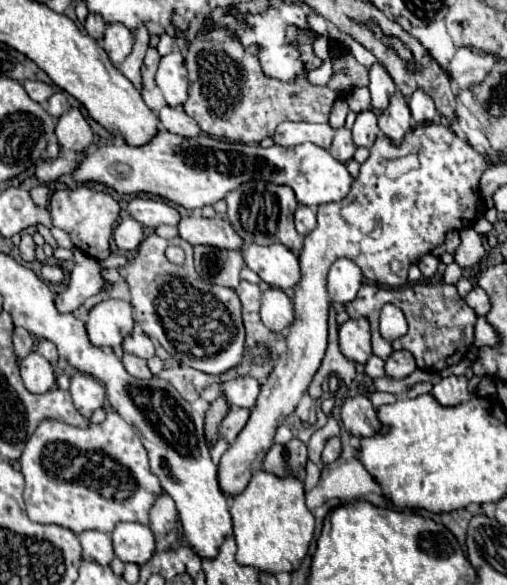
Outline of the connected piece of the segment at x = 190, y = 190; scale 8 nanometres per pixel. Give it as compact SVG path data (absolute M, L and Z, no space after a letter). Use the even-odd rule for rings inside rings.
M160 128L154 140L138 148L118 142L98 146L94 152L86 152L82 164L74 172L74 180L102 182L114 188L118 194L150 192L180 204L186 210L216 204L218 200L226 198L230 190L236 190L250 180L290 186L296 194L296 200L304 206L340 202L350 192L352 184L352 176L348 174L346 166L334 160L328 150L310 142L294 148L262 148L258 144L222 142L206 134L196 138L182 138L178 134L166 132L164 128ZM188 158L194 158L194 164L188 164Z

